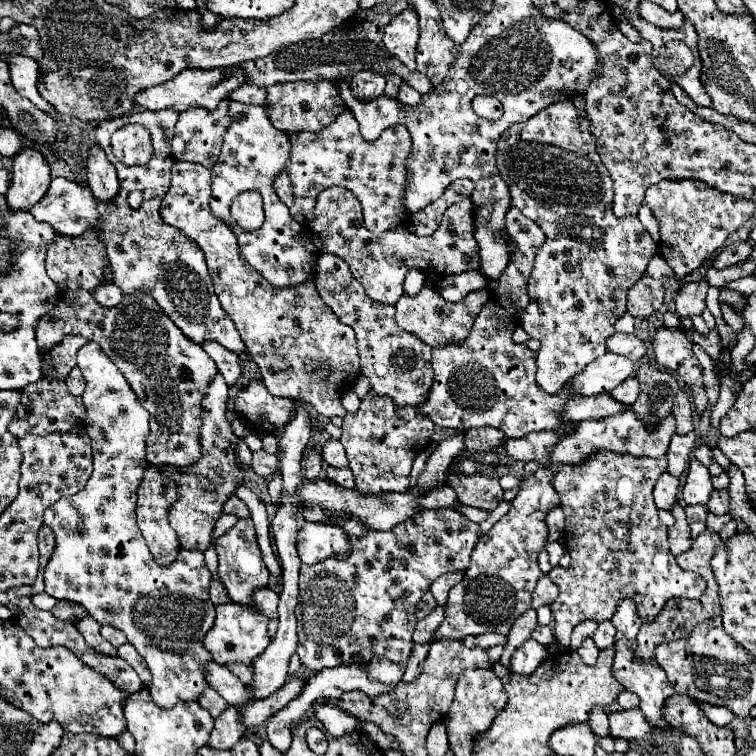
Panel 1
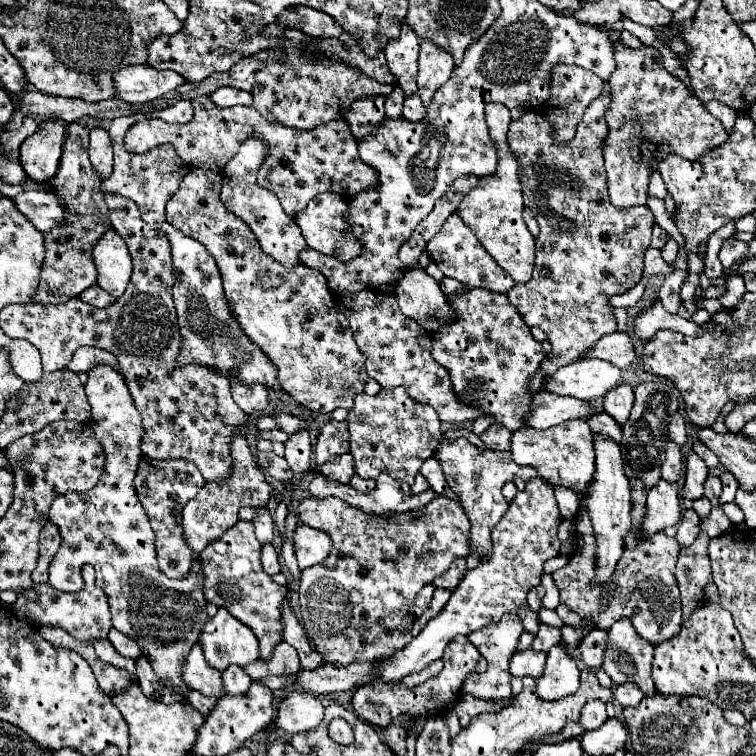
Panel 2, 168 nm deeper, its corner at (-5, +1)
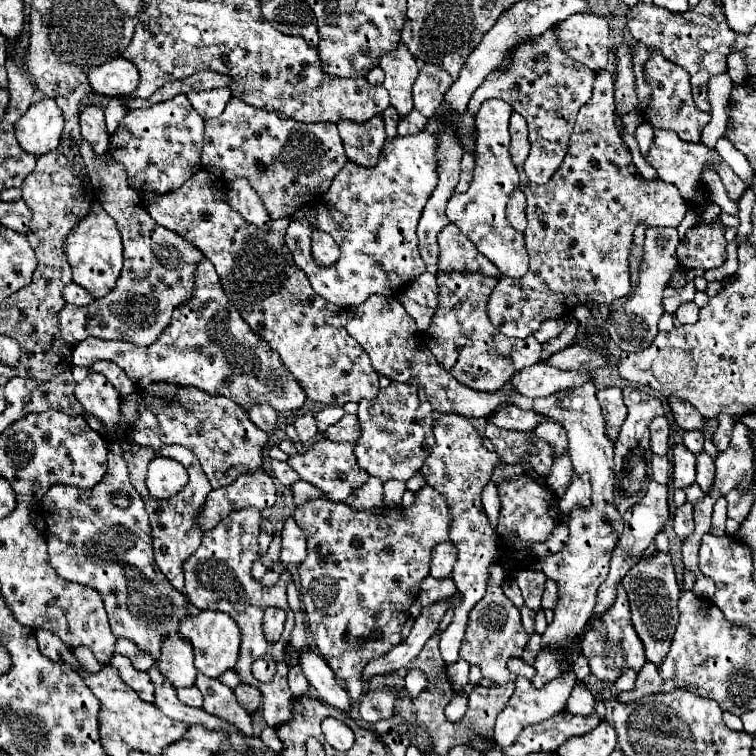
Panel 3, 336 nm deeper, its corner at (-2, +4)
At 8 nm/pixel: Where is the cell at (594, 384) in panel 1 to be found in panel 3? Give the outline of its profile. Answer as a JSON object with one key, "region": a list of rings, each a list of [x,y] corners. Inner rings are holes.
{"region":[[[538,362],[530,368],[522,368],[520,372],[516,372],[510,378],[508,386],[522,396],[540,398],[540,396],[550,396],[570,386],[580,386],[588,380],[590,380],[588,370],[564,372],[558,368],[550,368],[546,362]]]}

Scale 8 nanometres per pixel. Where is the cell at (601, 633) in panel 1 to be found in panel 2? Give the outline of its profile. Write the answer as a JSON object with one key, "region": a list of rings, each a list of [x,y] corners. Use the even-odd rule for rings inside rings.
{"region":[[[593,629],[585,635],[585,639],[581,641],[581,659],[587,663],[591,669],[601,667],[601,659],[605,657],[605,643],[607,643],[607,631],[601,629]]]}

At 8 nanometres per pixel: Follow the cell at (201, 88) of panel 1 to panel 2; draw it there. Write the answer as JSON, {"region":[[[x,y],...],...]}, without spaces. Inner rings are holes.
{"region":[[[131,65],[115,73],[117,97],[127,103],[149,103],[179,89],[187,81],[173,71],[157,71],[149,65]]]}

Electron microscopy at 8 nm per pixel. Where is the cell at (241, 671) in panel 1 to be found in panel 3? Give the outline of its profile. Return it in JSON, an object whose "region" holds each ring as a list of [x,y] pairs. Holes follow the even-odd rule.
{"region":[[[202,674],[196,676],[196,686],[204,696],[202,708],[206,712],[234,724],[244,736],[254,736],[250,714],[244,708],[240,708],[232,688],[224,686],[216,678],[208,678],[208,676],[202,676]]]}

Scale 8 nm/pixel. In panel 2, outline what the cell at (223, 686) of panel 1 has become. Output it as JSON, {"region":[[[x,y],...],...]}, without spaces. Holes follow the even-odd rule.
{"region":[[[195,643],[191,653],[185,657],[183,681],[191,689],[197,689],[207,697],[225,695],[225,689],[221,683],[221,671],[213,671],[213,667],[209,667],[209,663],[205,663],[205,657],[203,657],[199,643]]]}

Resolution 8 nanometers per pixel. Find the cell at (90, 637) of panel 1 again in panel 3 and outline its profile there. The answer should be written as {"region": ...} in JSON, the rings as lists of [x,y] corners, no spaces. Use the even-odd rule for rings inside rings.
{"region":[[[116,654],[116,656],[110,660],[110,664],[118,668],[120,678],[122,678],[122,682],[124,682],[128,688],[132,688],[142,700],[154,704],[154,686],[150,684],[150,676],[148,676],[146,672],[134,670],[132,664],[130,664],[130,660],[126,660],[126,656],[122,656],[122,654]]]}

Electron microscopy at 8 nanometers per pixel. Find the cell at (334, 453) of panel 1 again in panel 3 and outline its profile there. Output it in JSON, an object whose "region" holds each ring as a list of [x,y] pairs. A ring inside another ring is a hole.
{"region":[[[322,438],[316,444],[312,444],[304,454],[290,456],[288,464],[300,474],[302,480],[320,488],[324,498],[328,498],[330,502],[346,502],[350,492],[354,488],[360,488],[370,478],[368,472],[362,472],[362,468],[358,468],[358,462],[354,460],[352,442],[332,442],[332,440]]]}

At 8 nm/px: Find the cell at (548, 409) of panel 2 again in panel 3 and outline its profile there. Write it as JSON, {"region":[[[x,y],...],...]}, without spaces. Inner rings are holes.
{"region":[[[504,406],[496,410],[488,422],[506,430],[534,430],[544,418],[532,410],[520,410],[518,406]]]}

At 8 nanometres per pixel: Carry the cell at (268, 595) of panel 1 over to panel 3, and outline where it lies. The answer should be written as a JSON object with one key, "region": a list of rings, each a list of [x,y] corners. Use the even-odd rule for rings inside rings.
{"region":[[[306,650],[300,654],[300,666],[304,670],[304,676],[308,678],[310,686],[316,690],[318,698],[326,704],[350,712],[350,696],[344,690],[344,686],[336,680],[334,672],[330,672],[330,666],[312,650]]]}

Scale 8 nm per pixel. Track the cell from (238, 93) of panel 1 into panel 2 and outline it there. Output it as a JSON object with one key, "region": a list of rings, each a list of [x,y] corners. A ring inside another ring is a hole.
{"region":[[[221,87],[211,93],[211,99],[217,107],[231,107],[231,105],[253,105],[253,95],[249,91],[241,91],[235,87]]]}

